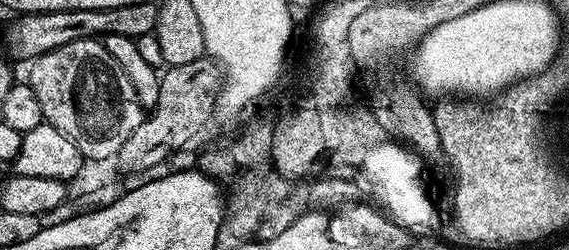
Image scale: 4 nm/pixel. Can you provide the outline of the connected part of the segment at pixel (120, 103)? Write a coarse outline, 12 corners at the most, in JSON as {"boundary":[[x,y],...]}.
{"boundary":[[99,39],[36,55],[44,120],[84,159],[118,156],[145,117]]}

